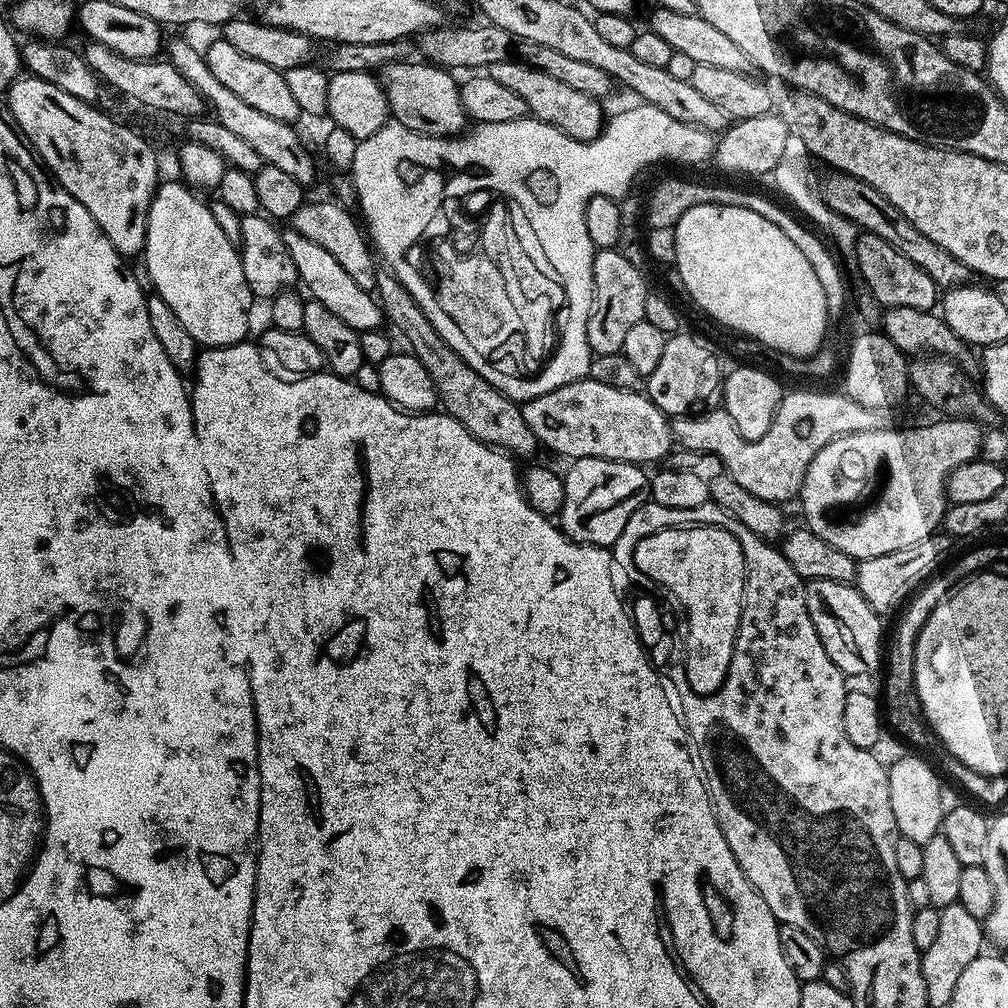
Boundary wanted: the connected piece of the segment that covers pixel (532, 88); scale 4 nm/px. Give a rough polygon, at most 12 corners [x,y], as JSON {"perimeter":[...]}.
{"perimeter":[[515,58],[491,64],[535,119],[575,140],[606,123],[603,103]]}

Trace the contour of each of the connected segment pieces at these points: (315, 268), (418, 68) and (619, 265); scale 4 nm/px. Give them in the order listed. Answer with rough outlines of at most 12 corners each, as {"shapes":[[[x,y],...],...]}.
{"shapes":[[[283,229],[303,291],[358,333],[384,312],[322,246]],[[431,62],[379,69],[391,119],[461,135],[460,84]],[[616,248],[594,258],[588,345],[624,351],[650,288]]]}

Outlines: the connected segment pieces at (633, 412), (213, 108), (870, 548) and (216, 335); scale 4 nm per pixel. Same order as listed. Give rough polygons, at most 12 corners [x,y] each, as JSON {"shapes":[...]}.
{"shapes":[[[585,378],[525,400],[526,426],[569,461],[649,466],[674,448],[640,390]],[[167,41],[166,59],[196,87],[214,119],[265,164],[315,182],[297,129],[242,102],[210,74],[203,51]],[[981,425],[869,426],[800,487],[803,523],[857,562],[943,525]],[[165,179],[142,263],[197,345],[247,337],[237,245]]]}

